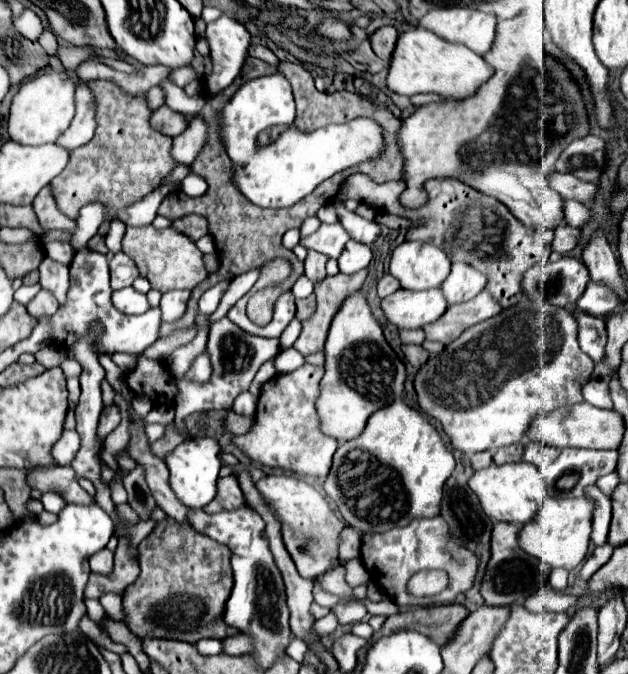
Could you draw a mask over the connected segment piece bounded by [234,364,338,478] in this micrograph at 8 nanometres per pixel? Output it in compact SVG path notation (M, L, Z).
M304 364L302 368L290 374L278 376L278 380L276 376L270 378L262 386L254 426L244 436L234 436L234 444L240 446L246 452L246 456L250 456L252 460L264 466L326 478L338 442L332 436L320 432L316 396L320 392L322 376L324 376L324 368Z

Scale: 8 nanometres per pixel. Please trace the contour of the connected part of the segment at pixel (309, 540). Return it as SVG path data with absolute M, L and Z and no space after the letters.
M286 474L264 476L262 480L256 482L256 488L268 500L270 508L280 520L286 550L290 552L300 576L312 580L314 576L324 574L328 568L332 568L332 564L340 558L338 544L346 524L338 520L338 516L332 512L328 498L312 484Z

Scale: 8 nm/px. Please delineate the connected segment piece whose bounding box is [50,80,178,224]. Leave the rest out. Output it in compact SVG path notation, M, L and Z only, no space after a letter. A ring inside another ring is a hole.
M112 80L90 82L90 88L94 90L98 104L96 134L86 146L70 152L68 166L52 180L50 188L54 190L56 206L64 216L76 220L82 206L100 202L108 208L104 222L110 224L112 220L120 220L118 210L128 208L148 196L148 192L154 192L178 162L172 160L170 154L172 138L150 126L152 110L148 108L144 92L134 96L126 94Z

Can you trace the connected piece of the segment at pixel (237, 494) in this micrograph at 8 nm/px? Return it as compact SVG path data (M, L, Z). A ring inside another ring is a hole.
M228 476L228 478L218 480L216 498L210 504L206 504L202 510L208 512L208 514L216 514L216 512L222 512L222 510L242 508L244 504L246 504L246 500L244 500L244 494L242 494L242 490L238 486L236 476Z

